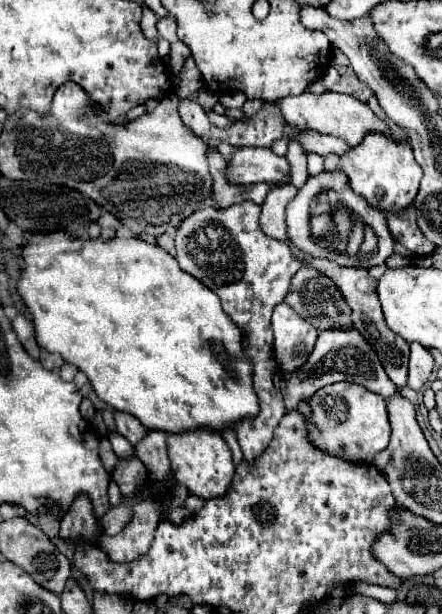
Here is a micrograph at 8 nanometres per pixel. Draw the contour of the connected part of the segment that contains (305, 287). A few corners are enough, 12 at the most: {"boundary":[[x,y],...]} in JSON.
{"boundary":[[294,274],[284,302],[318,330],[350,330],[352,310],[326,274]]}

